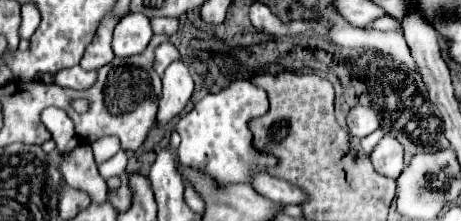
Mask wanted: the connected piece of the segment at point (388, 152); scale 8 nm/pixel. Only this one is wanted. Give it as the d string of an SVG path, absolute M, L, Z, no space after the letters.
M386 134L380 140L380 144L374 148L374 152L370 154L370 160L372 160L372 166L378 174L392 178L392 180L398 180L398 176L404 170L402 156L404 156L404 152L402 152L400 142L394 136Z

